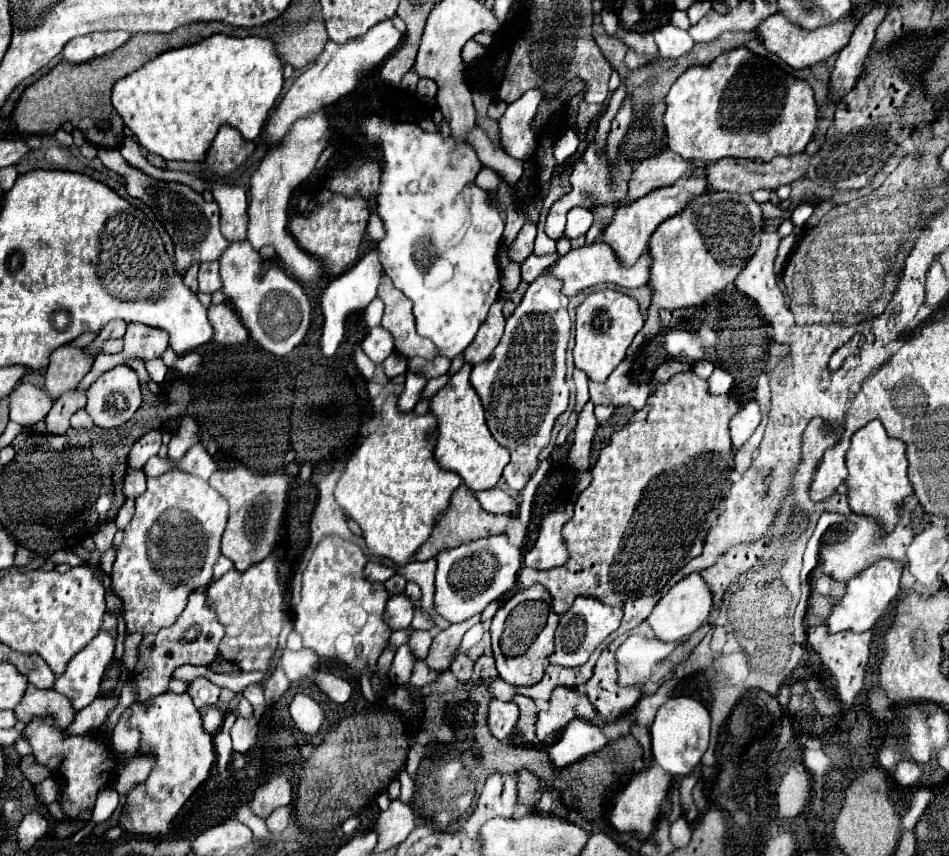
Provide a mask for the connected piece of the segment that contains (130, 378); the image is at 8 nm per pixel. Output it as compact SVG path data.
M112 367L88 389L88 413L98 427L118 427L132 419L142 403L140 381L130 367Z

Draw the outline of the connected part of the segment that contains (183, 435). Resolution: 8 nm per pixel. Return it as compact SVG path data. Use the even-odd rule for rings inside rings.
M180 427L180 431L176 435L172 435L172 441L168 443L168 457L172 461L180 461L188 453L188 449L198 443L198 439L200 439L198 433L194 433L188 427Z

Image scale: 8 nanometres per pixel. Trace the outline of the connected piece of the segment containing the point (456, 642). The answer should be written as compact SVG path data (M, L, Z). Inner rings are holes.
M478 613L478 615L474 615L472 619L466 619L466 621L462 621L462 623L450 625L448 629L440 631L440 633L434 637L434 641L432 641L430 655L426 657L426 663L428 663L432 669L436 669L436 671L446 671L446 669L450 669L450 663L452 663L454 657L456 657L456 651L458 651L458 647L460 647L460 643L462 643L464 633L466 633L472 625L480 623L480 619L482 619L482 615Z

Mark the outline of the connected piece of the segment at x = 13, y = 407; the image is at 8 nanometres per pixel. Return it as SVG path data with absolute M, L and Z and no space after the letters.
M20 383L10 395L10 419L20 425L36 425L44 421L54 399L32 383Z

